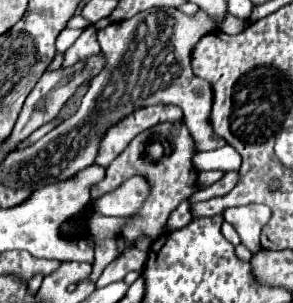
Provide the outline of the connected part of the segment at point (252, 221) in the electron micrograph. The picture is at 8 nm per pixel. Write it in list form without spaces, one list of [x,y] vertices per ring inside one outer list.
[[[250,204],[246,206],[231,207],[224,210],[224,220],[234,226],[242,244],[250,252],[260,250],[260,230],[271,218],[271,210],[264,204]]]

